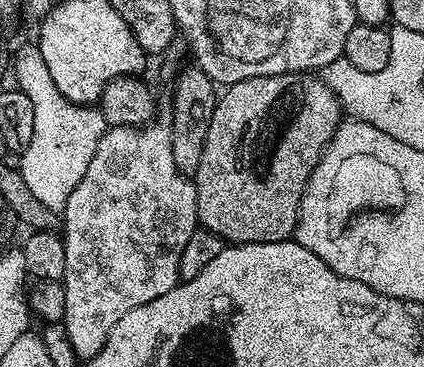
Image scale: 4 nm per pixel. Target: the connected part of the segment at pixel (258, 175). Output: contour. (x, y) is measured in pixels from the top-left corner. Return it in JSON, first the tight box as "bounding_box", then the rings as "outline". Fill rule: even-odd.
{"bounding_box":[193,72,345,245],"outline":[[[286,72],[280,76],[262,76],[261,78],[245,78],[245,82],[226,85],[221,95],[216,99],[213,110],[213,122],[209,122],[209,134],[205,134],[205,150],[201,150],[201,162],[193,174],[195,189],[197,190],[197,214],[199,224],[207,228],[213,234],[217,234],[228,245],[252,244],[253,242],[281,242],[292,239],[295,235],[295,227],[299,221],[299,207],[303,197],[303,187],[309,182],[311,171],[317,166],[317,162],[323,157],[323,151],[333,138],[333,134],[339,129],[345,113],[337,94],[329,90],[329,86],[318,75],[310,72]]]}

